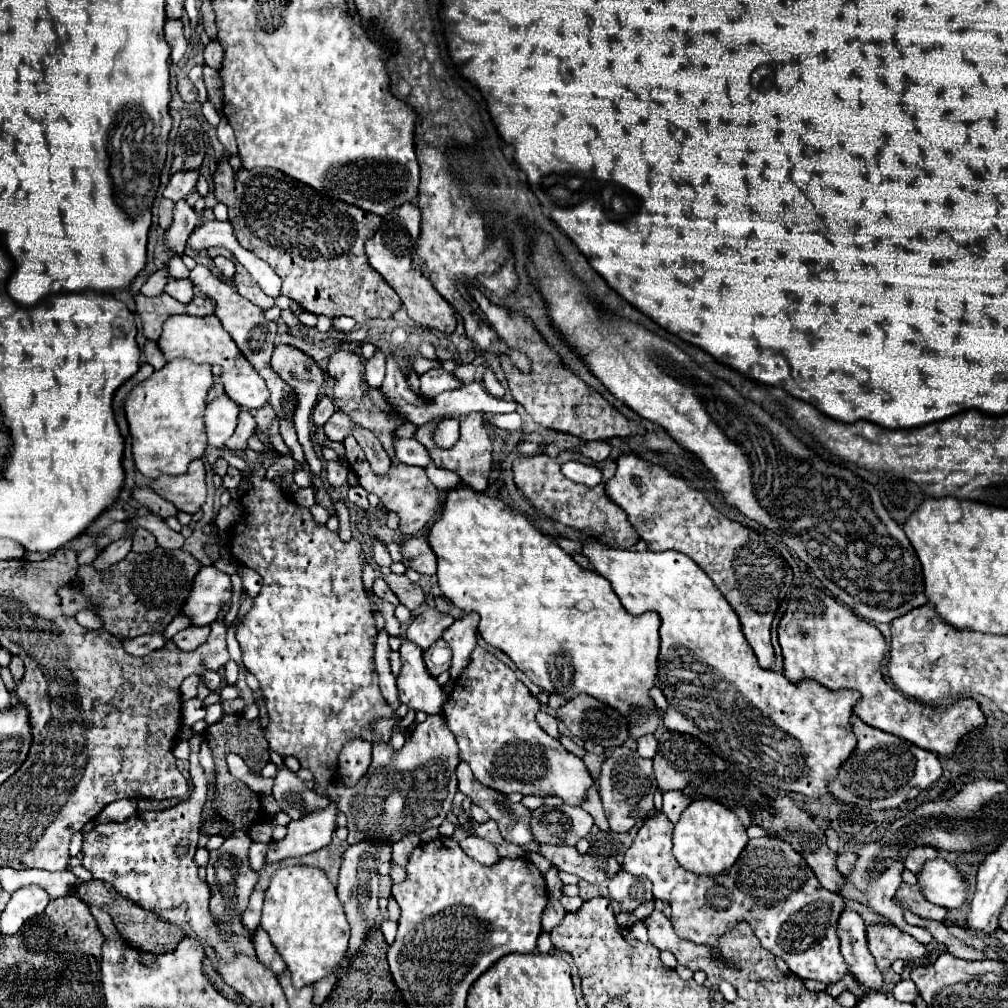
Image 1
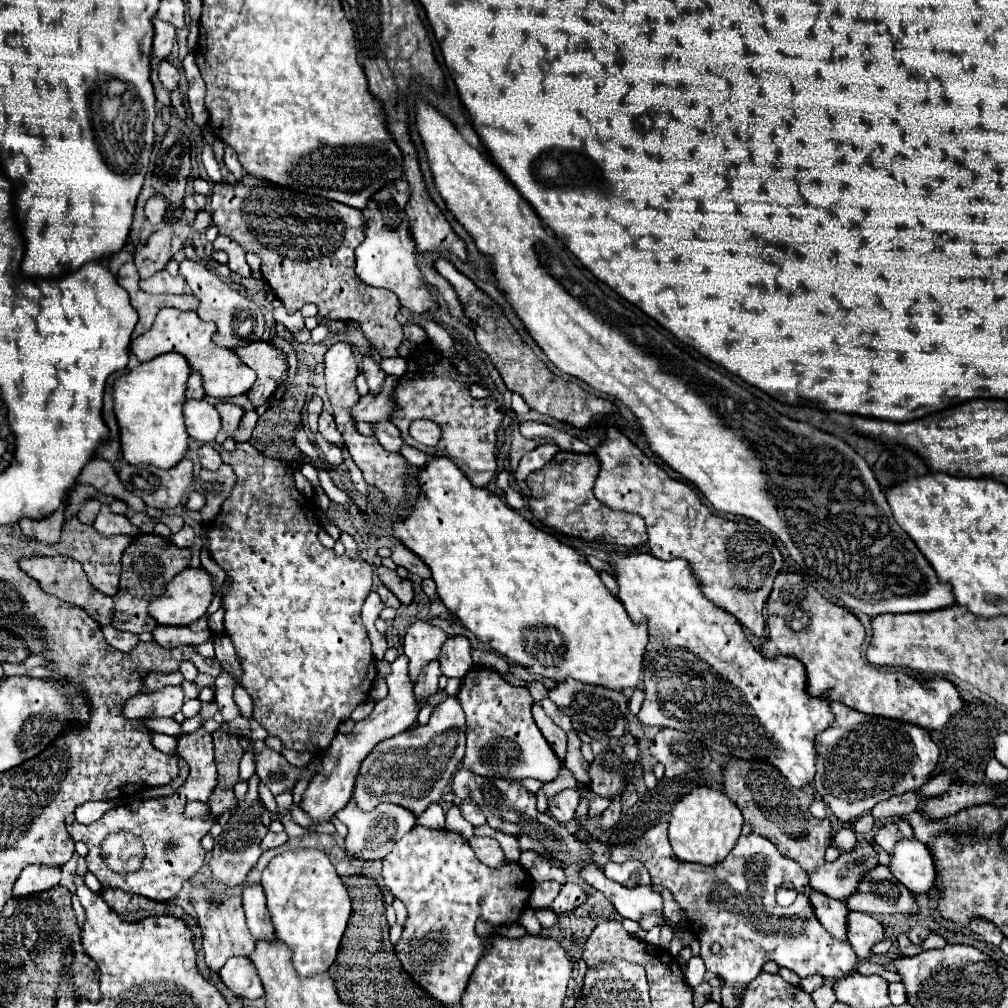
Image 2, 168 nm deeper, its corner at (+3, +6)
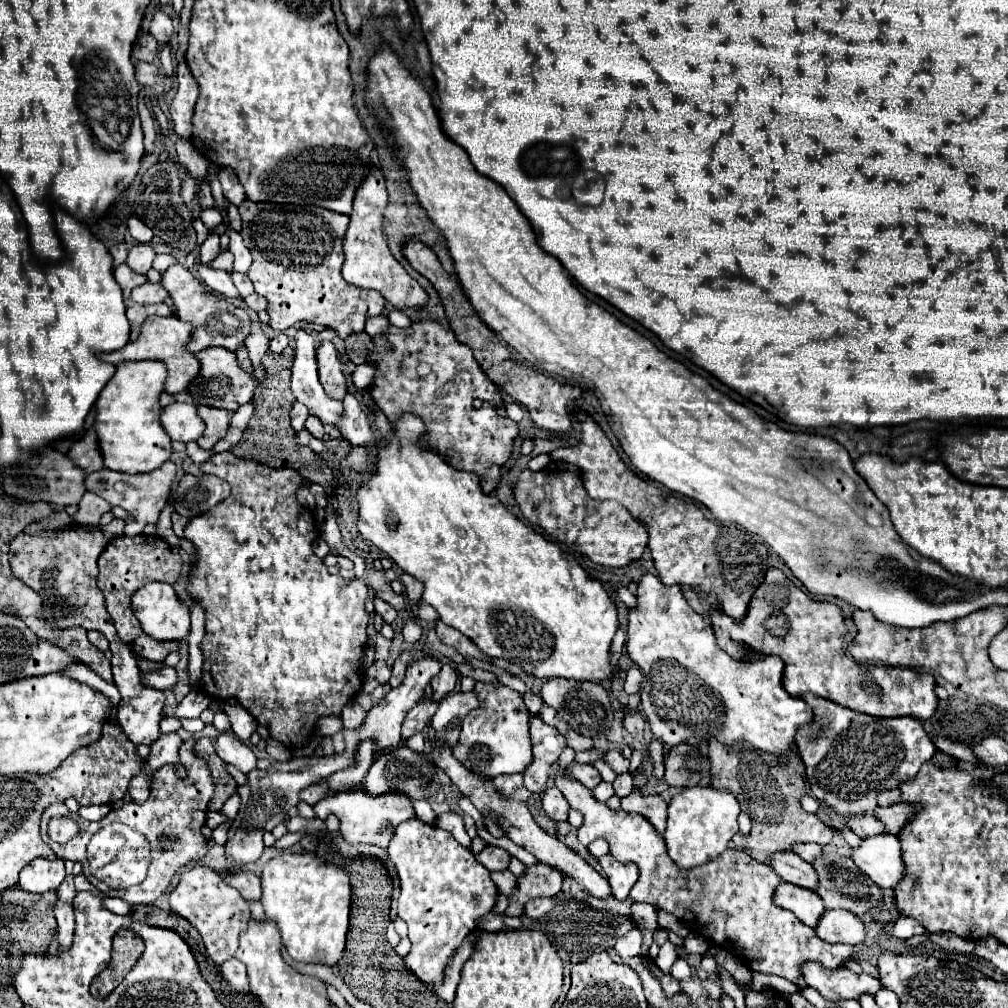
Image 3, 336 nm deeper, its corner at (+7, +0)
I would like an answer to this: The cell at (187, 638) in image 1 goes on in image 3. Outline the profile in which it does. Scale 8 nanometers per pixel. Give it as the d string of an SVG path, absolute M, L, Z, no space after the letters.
M141 634L133 642L133 654L141 652L141 656L145 656L149 660L157 660L157 662L165 660L169 656L169 652L179 650L179 648L181 648L179 640L177 642L159 642L159 640L151 638L149 634Z

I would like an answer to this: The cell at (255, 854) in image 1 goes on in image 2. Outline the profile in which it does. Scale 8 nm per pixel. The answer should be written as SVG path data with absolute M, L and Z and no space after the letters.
M267 832L267 836L263 838L263 842L261 842L261 848L263 850L269 850L269 848L277 848L277 846L281 846L281 844L285 844L289 840L289 836L285 834L285 832L281 832L281 834L275 834L275 832Z

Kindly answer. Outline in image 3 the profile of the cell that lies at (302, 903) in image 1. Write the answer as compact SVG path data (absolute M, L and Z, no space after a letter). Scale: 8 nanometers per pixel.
M287 852L287 856L275 856L263 866L261 888L263 888L261 904L265 908L265 914L277 924L283 944L293 962L335 966L341 960L345 948L345 934L349 930L349 908L351 908L351 886L349 876L345 874L343 868L327 864L325 860L313 854Z

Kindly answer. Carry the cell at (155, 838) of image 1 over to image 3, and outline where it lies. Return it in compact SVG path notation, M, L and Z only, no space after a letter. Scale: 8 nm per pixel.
M191 738L191 740L185 740L181 750L179 750L179 762L187 768L187 776L185 778L179 778L175 774L175 764L163 766L157 772L157 778L151 784L151 798L147 802L143 802L143 804L123 804L119 810L109 812L99 822L87 822L83 818L77 818L79 832L67 844L53 842L49 838L49 834L47 834L47 824L49 824L49 818L53 818L53 816L69 816L69 818L73 818L73 814L67 810L65 804L49 806L45 810L45 814L43 814L43 818L41 818L41 836L43 836L43 840L49 842L49 846L55 850L55 854L59 858L79 862L81 854L87 852L87 844L89 844L91 836L99 828L107 826L109 822L121 822L121 824L127 824L127 826L139 830L151 844L151 866L149 866L149 872L147 872L147 878L143 880L143 884L139 884L135 888L129 888L129 890L123 890L119 894L119 898L123 898L125 902L129 902L133 906L137 906L137 904L153 904L157 898L161 898L167 892L173 876L183 866L187 866L193 860L195 862L203 860L203 856L207 852L207 838L201 834L201 830L203 830L205 820L207 820L207 804L213 798L215 782L213 782L213 776L211 776L211 770L207 766L207 762L201 756L197 756L193 752L193 748L195 748L195 740Z

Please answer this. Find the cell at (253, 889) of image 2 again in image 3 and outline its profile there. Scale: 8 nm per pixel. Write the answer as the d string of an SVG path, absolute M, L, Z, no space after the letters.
M237 872L233 876L227 876L225 882L233 886L245 900L261 900L261 884L253 872Z

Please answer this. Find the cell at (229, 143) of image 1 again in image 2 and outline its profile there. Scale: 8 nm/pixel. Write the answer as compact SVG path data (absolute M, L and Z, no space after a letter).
M225 146L225 166L227 166L227 170L235 176L237 182L243 180L243 168L241 168L241 164L239 164L239 160L237 160L237 154L235 154L231 148L227 148L227 146Z

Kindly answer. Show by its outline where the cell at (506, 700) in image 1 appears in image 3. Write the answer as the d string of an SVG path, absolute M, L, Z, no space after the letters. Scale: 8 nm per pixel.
M475 684L479 706L473 708L461 726L459 744L453 748L453 756L469 768L473 774L495 778L501 774L525 772L533 762L529 740L529 710L523 696L501 684Z

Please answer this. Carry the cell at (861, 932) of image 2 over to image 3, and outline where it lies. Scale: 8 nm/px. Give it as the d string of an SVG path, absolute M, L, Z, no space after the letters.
M827 910L821 922L815 928L817 936L825 942L841 942L841 944L863 944L865 942L865 924L863 920L845 910Z

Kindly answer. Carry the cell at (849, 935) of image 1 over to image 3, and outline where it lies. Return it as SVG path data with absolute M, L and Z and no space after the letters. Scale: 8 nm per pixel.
M783 882L781 886L777 886L777 898L773 900L777 902L777 906L791 910L797 918L801 918L803 924L815 928L825 912L825 906L821 902L821 898L817 896L817 892L813 890L801 890L799 886L787 884Z

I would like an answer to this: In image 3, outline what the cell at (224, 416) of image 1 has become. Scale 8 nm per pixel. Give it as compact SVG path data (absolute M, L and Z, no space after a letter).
M183 402L165 406L161 412L161 424L165 426L165 432L171 436L171 440L185 444L195 442L205 432L205 422L197 414L197 408Z

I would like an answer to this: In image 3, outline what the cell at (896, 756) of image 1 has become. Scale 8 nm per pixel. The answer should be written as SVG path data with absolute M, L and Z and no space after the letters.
M813 694L801 698L813 708L813 724L801 726L801 732L797 732L797 750L807 768L809 788L819 802L831 806L841 818L875 818L879 792L913 780L919 768L935 754L933 742L915 718L877 718Z

